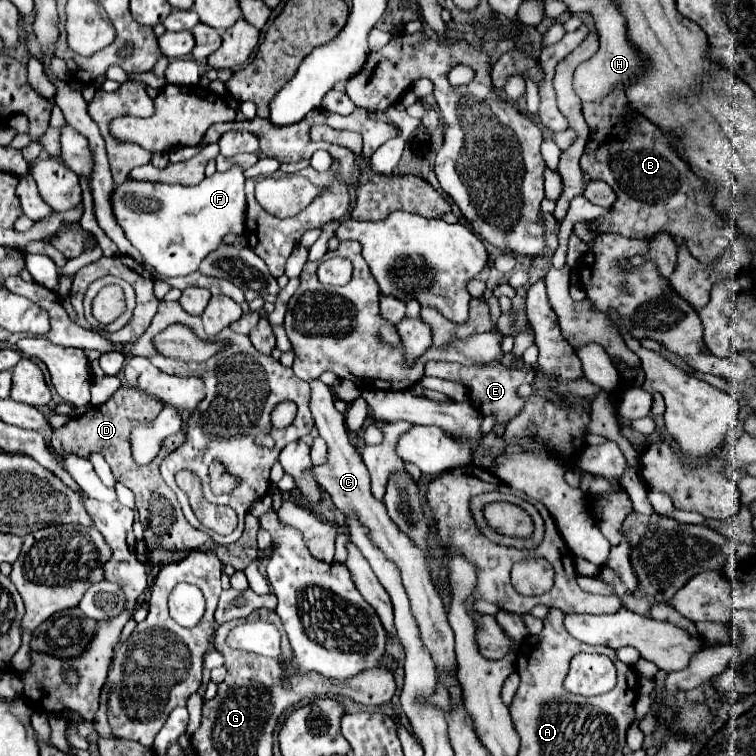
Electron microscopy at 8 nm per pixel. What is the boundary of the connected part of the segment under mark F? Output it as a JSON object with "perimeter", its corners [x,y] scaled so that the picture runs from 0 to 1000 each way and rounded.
{"perimeter":[[[306,221],[298,229],[271,234],[258,247],[165,239],[149,255],[149,276],[168,316],[187,332],[189,343],[221,366],[250,364],[282,335],[298,311],[324,306],[321,224]]]}

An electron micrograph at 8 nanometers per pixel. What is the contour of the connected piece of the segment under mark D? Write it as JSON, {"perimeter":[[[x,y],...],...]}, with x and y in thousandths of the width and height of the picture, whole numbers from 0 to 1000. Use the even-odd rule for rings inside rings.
{"perimeter":[[[160,512],[134,538],[120,538],[110,549],[97,552],[81,567],[73,567],[67,589],[78,591],[81,604],[97,599],[102,604],[115,607],[120,599],[134,599],[139,604],[139,610],[144,612],[152,634],[179,652],[181,676],[184,676],[187,692],[192,694],[192,718],[194,718],[194,739],[197,739],[197,745],[221,747],[221,745],[229,745],[229,742],[237,742],[237,739],[247,737],[253,729],[271,726],[271,729],[287,729],[290,731],[290,726],[292,726],[295,745],[306,745],[313,755],[321,755],[340,734],[343,689],[335,681],[327,679],[324,702],[321,702],[319,713],[308,724],[303,721],[303,724],[295,726],[295,724],[284,721],[282,716],[276,716],[274,705],[266,705],[263,700],[250,694],[250,689],[242,684],[234,655],[221,644],[221,639],[216,636],[216,631],[210,626],[213,610],[218,607],[218,602],[231,597],[245,583],[245,573],[239,570],[239,573],[234,573],[229,578],[221,578],[213,586],[213,597],[208,599],[208,604],[197,615],[179,612],[179,607],[173,602],[173,586],[171,586],[171,581],[173,581],[173,557],[184,557],[184,552],[208,552],[213,541],[216,541],[216,533],[202,528],[200,522],[184,520],[181,515],[173,515],[173,512]],[[303,734],[306,734],[306,742],[303,742]]]}

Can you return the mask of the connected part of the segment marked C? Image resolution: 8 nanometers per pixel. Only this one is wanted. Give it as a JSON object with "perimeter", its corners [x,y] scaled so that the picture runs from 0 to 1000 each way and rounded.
{"perimeter":[[[411,504],[411,546],[417,552],[417,565],[422,567],[422,575],[433,583],[435,589],[435,604],[433,604],[433,615],[425,618],[414,618],[414,631],[419,636],[422,644],[427,644],[438,660],[443,663],[446,673],[451,673],[454,679],[475,679],[475,687],[491,700],[491,713],[496,716],[496,721],[501,721],[501,726],[507,726],[507,731],[525,745],[525,750],[530,753],[530,763],[533,763],[533,774],[538,779],[538,787],[544,790],[544,800],[546,800],[546,811],[554,821],[557,829],[557,843],[565,853],[565,858],[573,866],[573,874],[578,877],[578,893],[583,888],[597,888],[602,885],[602,861],[599,861],[599,835],[591,824],[589,816],[589,800],[570,769],[570,755],[565,753],[565,742],[560,739],[560,731],[546,724],[546,718],[530,708],[520,689],[512,684],[512,673],[507,665],[501,665],[493,655],[491,655],[491,634],[488,634],[488,623],[478,607],[478,602],[470,597],[470,591],[462,586],[459,578],[459,567],[456,567],[456,552],[440,538],[440,522],[435,517],[435,512],[425,504]]]}

